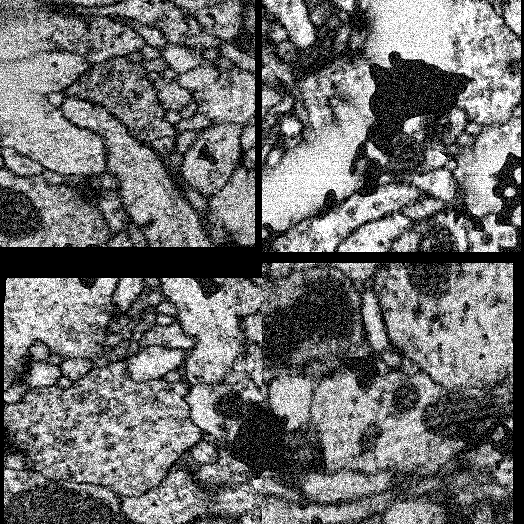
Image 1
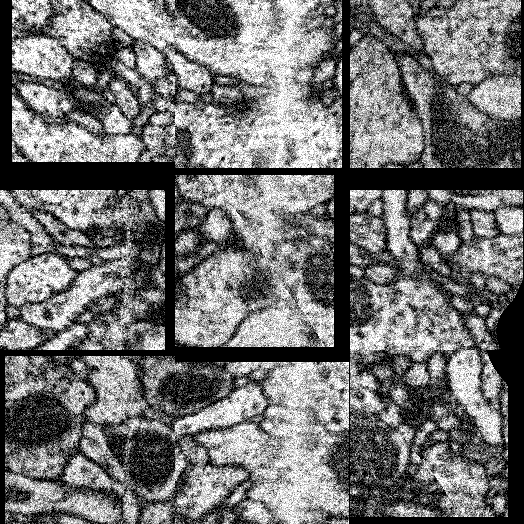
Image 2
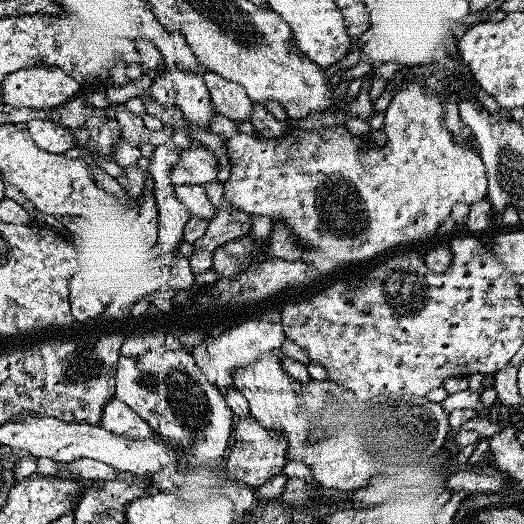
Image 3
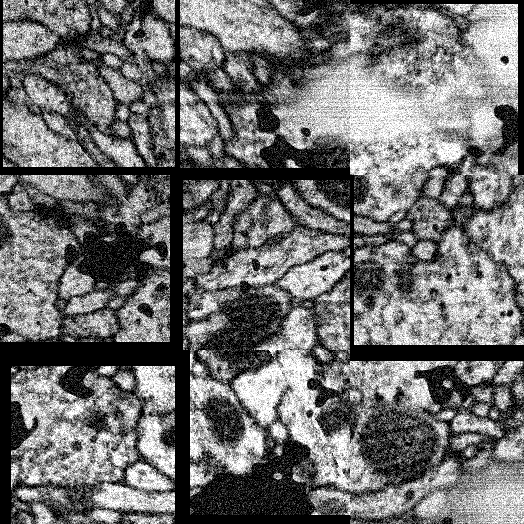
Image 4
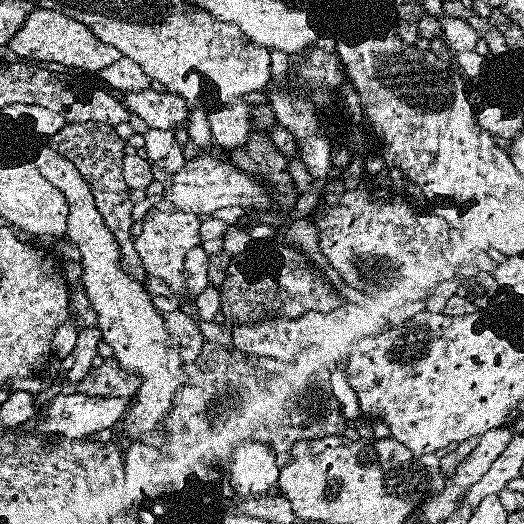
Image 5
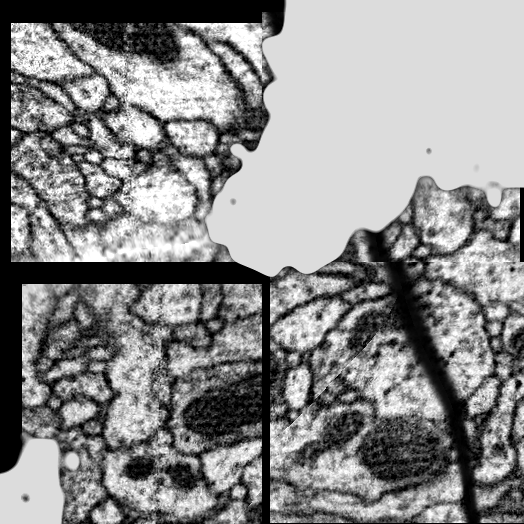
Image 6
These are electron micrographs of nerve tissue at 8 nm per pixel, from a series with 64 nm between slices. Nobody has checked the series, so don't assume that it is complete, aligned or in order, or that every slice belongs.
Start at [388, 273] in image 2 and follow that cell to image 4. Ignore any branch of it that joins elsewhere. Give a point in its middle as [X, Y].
[424, 251]

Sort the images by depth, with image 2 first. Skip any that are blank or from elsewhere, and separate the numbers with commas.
2, 3, 4, 6, 1, 5

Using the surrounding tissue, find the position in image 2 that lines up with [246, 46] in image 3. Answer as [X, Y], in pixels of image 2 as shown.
[213, 29]

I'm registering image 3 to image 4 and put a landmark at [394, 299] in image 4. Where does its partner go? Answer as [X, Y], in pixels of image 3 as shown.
[393, 311]

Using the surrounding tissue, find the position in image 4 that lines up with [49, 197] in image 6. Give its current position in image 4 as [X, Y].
[84, 109]

